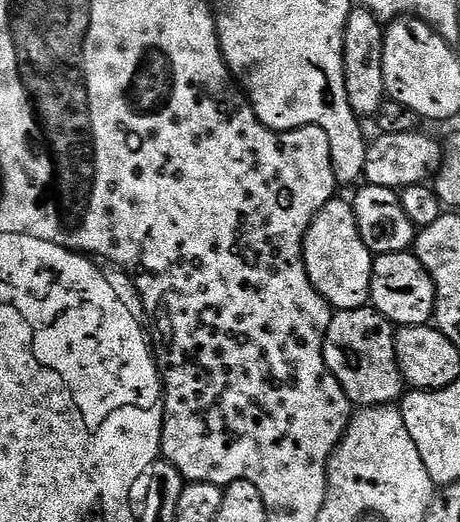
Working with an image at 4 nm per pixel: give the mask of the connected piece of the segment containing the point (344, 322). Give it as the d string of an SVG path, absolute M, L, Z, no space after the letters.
M370 305L339 311L331 318L322 352L326 367L336 377L355 408L385 407L401 400L404 380L396 357L395 334L395 324Z

